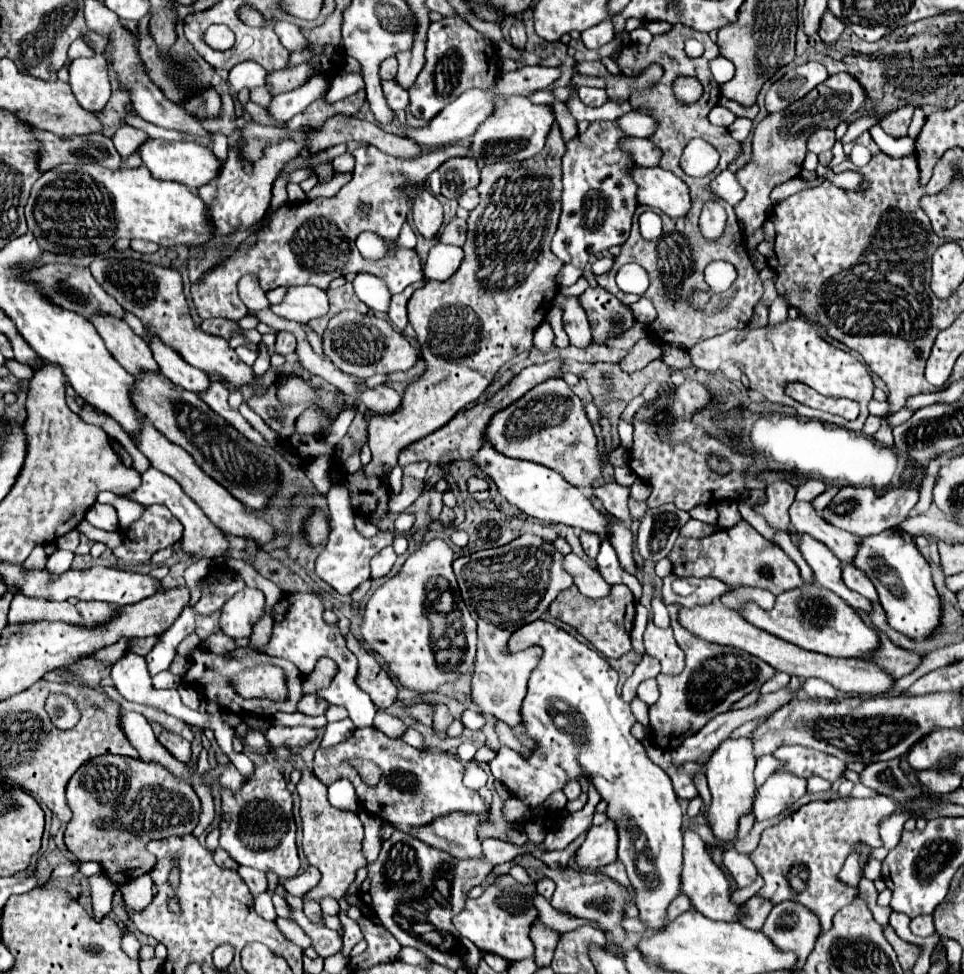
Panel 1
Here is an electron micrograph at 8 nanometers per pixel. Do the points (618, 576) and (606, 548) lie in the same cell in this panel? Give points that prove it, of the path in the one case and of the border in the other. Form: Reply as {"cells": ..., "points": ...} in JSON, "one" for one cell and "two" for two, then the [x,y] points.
{"cells":"one","points":[[614,564]]}

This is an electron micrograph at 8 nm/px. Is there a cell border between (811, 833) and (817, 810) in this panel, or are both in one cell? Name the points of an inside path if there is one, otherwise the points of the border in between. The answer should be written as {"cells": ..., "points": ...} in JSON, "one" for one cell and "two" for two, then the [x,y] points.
{"cells":"one","points":[[809,821]]}

